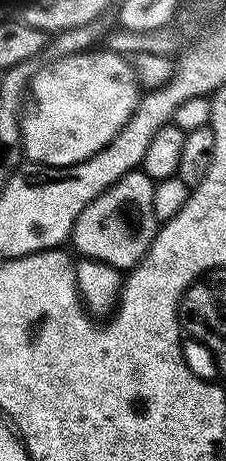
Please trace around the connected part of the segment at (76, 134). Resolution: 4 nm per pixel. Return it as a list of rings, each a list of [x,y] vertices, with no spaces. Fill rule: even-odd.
[[[99,51],[81,52],[65,57],[61,61],[55,62],[53,65],[47,66],[45,69],[39,71],[29,83],[28,96],[21,115],[21,146],[24,149],[24,156],[28,158],[32,164],[63,167],[64,165],[74,165],[83,159],[87,159],[91,155],[95,155],[124,127],[129,116],[137,109],[137,102],[143,96],[143,89],[138,82],[137,70],[134,69],[134,66],[130,64],[122,54],[110,53],[108,51],[97,52]]]

